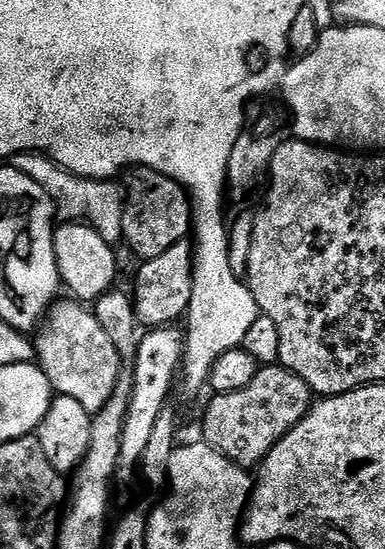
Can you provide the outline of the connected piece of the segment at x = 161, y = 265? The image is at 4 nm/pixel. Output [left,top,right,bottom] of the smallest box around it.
[131,240,193,328]

